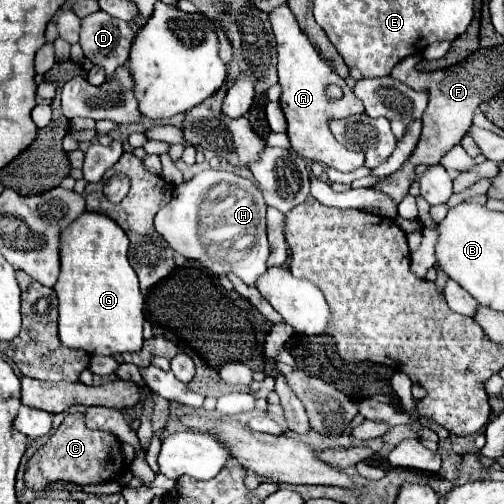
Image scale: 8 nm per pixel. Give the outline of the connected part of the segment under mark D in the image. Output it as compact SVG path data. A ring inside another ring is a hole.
M96 11L82 19L80 29L80 45L84 55L106 69L106 77L110 77L130 53L132 33L126 21L120 21L104 11Z

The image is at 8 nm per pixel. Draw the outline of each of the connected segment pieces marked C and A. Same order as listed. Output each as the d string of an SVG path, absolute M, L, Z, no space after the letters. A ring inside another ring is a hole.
M70 413L56 429L56 433L30 457L26 465L26 487L42 491L52 481L72 481L76 485L118 481L128 471L128 463L122 453L122 443L114 433L88 429L84 413Z
M280 5L270 13L272 31L276 37L276 49L278 49L278 83L282 87L280 95L280 107L284 111L284 117L288 121L288 137L292 143L292 151L298 153L304 159L318 161L326 167L334 167L338 171L350 173L364 165L364 155L354 153L340 145L334 135L328 129L330 119L344 119L356 113L364 113L364 105L356 95L352 95L352 89L346 85L344 79L340 79L332 67L320 57L320 53L314 49L314 45L308 41L308 37L300 31L292 11L288 5ZM326 85L338 85L344 91L344 97L338 101L328 101L324 97Z

